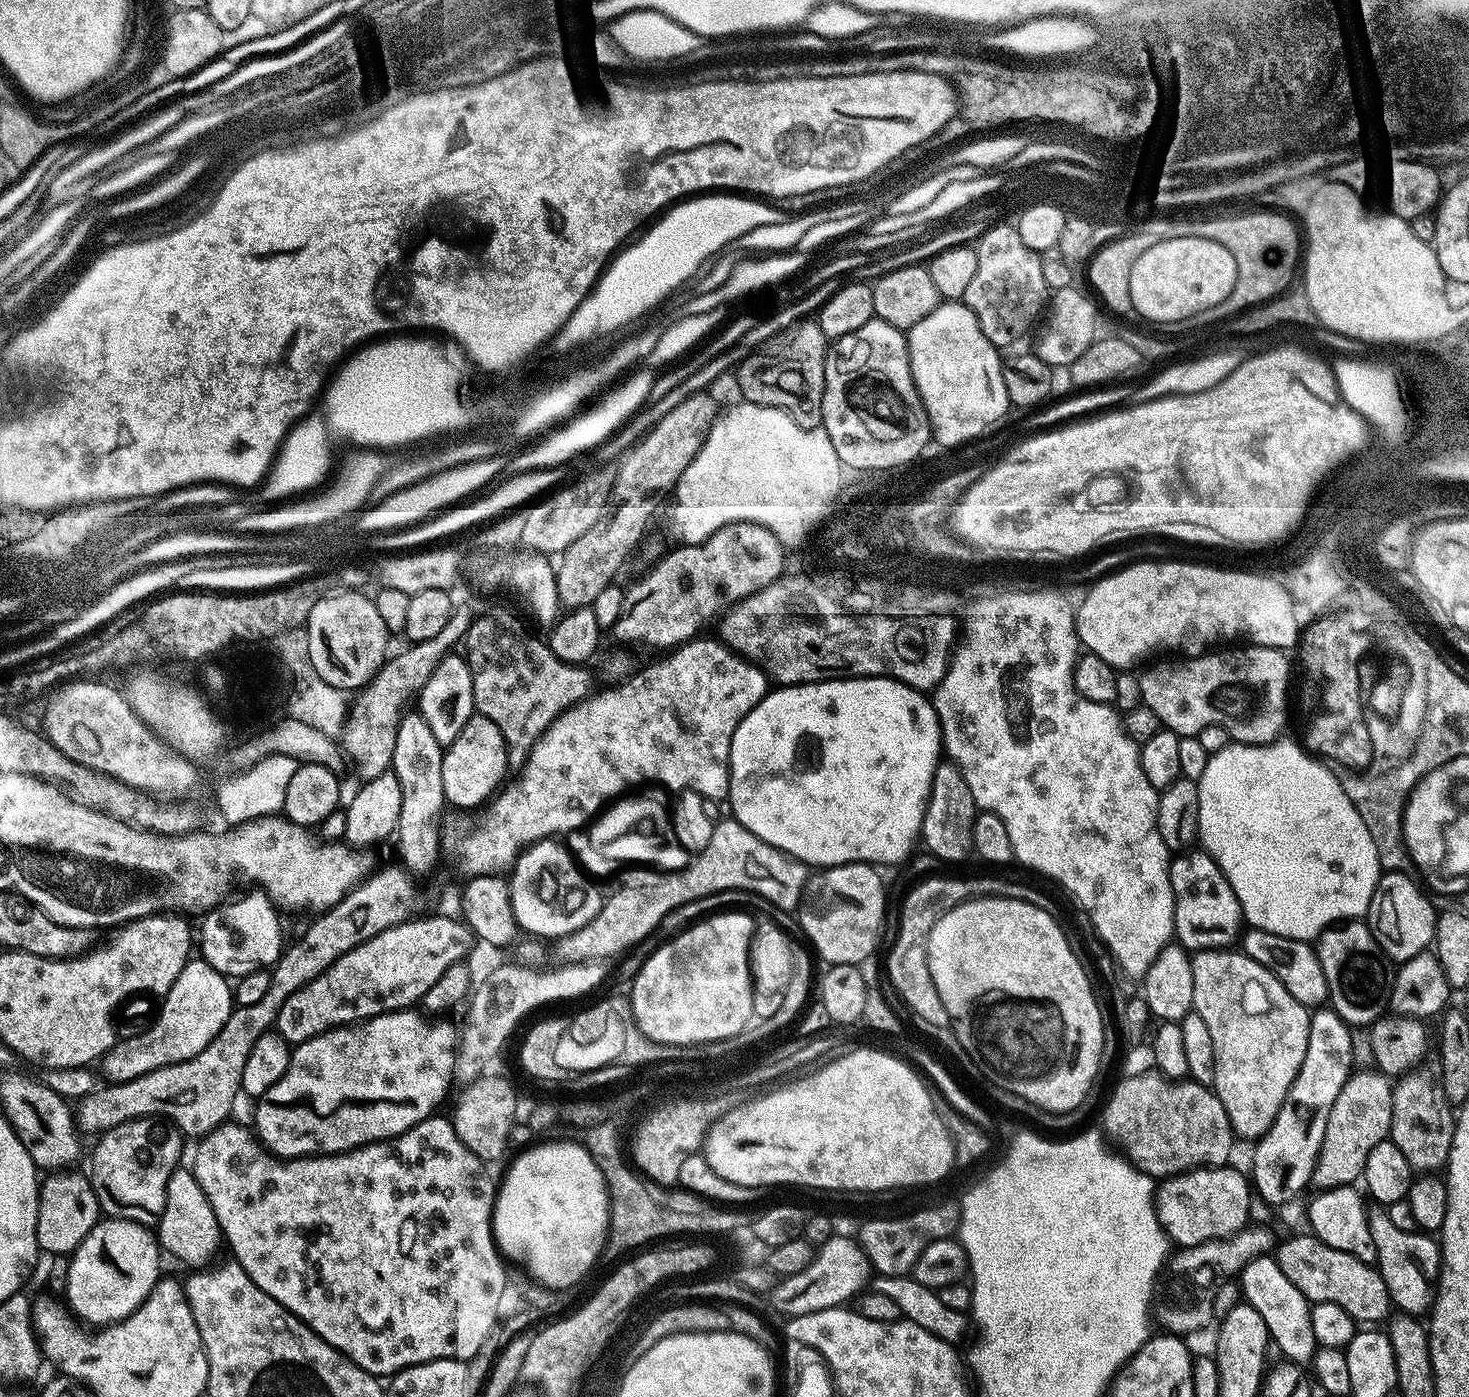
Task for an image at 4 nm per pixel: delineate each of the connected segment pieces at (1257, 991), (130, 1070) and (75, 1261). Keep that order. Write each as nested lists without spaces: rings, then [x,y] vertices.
[[[1208,948],[1205,952],[1198,952],[1192,956],[1192,969],[1194,970],[1194,1002],[1192,1006],[1202,1018],[1202,1022],[1206,1022],[1206,1027],[1210,1029],[1210,1038],[1214,1041],[1214,1082],[1212,1086],[1216,1097],[1222,1102],[1222,1106],[1226,1106],[1226,1118],[1230,1118],[1233,1133],[1239,1139],[1241,1136],[1244,1140],[1255,1142],[1266,1134],[1266,1130],[1270,1130],[1274,1118],[1278,1118],[1278,1110],[1302,1066],[1302,1058],[1306,1058],[1306,1042],[1310,1038],[1309,1009],[1305,1008],[1302,1002],[1298,1002],[1298,998],[1294,998],[1294,994],[1290,994],[1290,990],[1286,990],[1286,986],[1282,986],[1282,982],[1278,982],[1278,978],[1274,978],[1274,974],[1270,974],[1270,970],[1266,970],[1266,966],[1254,962],[1254,958],[1247,956],[1243,950]]]
[[[192,958],[182,968],[182,973],[161,999],[155,1020],[145,1029],[130,1034],[128,1038],[117,1039],[115,1046],[101,1059],[100,1067],[109,1083],[132,1081],[142,1074],[161,1069],[162,1066],[188,1061],[210,1042],[226,1026],[234,1007],[234,988],[229,977],[207,964],[203,958]]]
[[[97,1220],[90,1234],[86,1234],[67,1261],[66,1304],[71,1315],[85,1325],[96,1324],[94,1326],[118,1324],[125,1320],[138,1310],[140,1303],[162,1279],[160,1256],[160,1241],[151,1227],[129,1220]]]

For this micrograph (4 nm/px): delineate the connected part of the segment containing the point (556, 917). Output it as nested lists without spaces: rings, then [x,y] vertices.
[[[556,838],[539,840],[520,853],[520,857],[510,869],[510,887],[514,918],[521,929],[524,928],[536,938],[542,936],[571,937],[582,926],[589,924],[604,905],[605,897],[591,884],[575,855],[567,847],[560,845]]]

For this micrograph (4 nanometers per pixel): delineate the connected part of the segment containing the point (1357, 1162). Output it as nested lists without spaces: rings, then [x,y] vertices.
[[[1379,1070],[1372,1072],[1353,1071],[1346,1086],[1338,1093],[1330,1119],[1326,1122],[1326,1138],[1314,1166],[1311,1187],[1347,1188],[1355,1185],[1363,1177],[1366,1158],[1378,1142],[1389,1139],[1392,1130],[1392,1089],[1393,1081]]]

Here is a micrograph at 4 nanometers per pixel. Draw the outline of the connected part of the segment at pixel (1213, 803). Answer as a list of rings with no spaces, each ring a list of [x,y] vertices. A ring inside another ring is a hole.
[[[1281,738],[1274,744],[1238,744],[1232,742],[1220,752],[1209,755],[1206,774],[1202,774],[1202,778],[1198,781],[1200,785],[1200,835],[1198,840],[1203,851],[1212,856],[1216,865],[1222,870],[1222,874],[1226,874],[1226,882],[1230,882],[1230,886],[1240,903],[1243,919],[1251,927],[1266,930],[1270,934],[1282,934],[1282,938],[1312,942],[1319,937],[1325,928],[1331,928],[1337,922],[1367,917],[1368,907],[1374,898],[1374,890],[1380,881],[1382,869],[1374,839],[1366,828],[1362,814],[1355,808],[1349,790],[1347,791],[1340,785],[1339,778],[1331,772],[1333,769],[1323,759],[1313,756],[1297,741],[1296,745],[1294,741],[1288,739]]]

